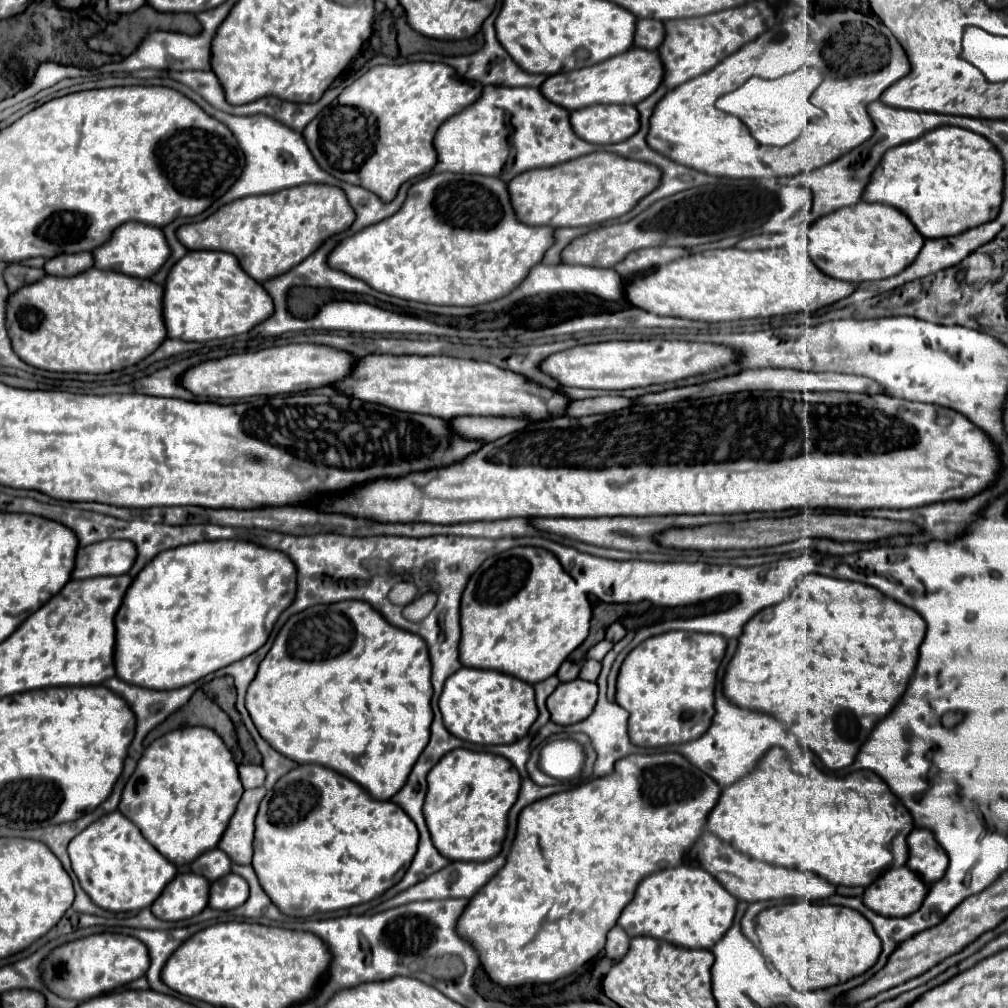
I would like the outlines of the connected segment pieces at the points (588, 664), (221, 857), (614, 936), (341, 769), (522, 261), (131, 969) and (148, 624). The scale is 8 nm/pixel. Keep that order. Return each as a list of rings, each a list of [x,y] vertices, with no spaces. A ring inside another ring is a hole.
[[[584,660],[582,662],[582,670],[580,670],[580,678],[596,682],[600,670],[602,670],[602,664],[598,660]]]
[[[218,848],[210,850],[210,852],[204,852],[198,860],[194,860],[190,864],[194,874],[200,874],[200,876],[204,876],[210,882],[230,874],[230,866],[232,866],[230,858],[222,850],[218,850]]]
[[[614,926],[608,932],[608,942],[606,942],[606,948],[604,948],[606,956],[612,958],[612,960],[620,960],[628,952],[628,944],[630,944],[628,934],[620,926]]]
[[[344,600],[344,602],[336,602],[336,604],[320,604],[320,606],[312,606],[306,608],[300,614],[294,614],[284,628],[278,632],[270,652],[266,654],[266,658],[262,660],[256,678],[252,680],[248,694],[246,694],[246,708],[250,712],[252,722],[256,724],[260,736],[278,752],[282,752],[286,758],[298,762],[298,764],[320,764],[326,766],[354,782],[358,782],[372,798],[376,800],[390,800],[408,780],[408,774],[412,770],[412,766],[416,764],[418,756],[422,754],[422,750],[428,744],[430,738],[430,724],[432,724],[432,708],[430,708],[430,698],[432,698],[432,684],[430,684],[430,658],[428,658],[428,648],[426,642],[412,634],[406,632],[402,628],[396,628],[392,624],[388,624],[380,612],[376,612],[370,604],[362,602],[362,600]]]
[[[444,172],[444,174],[432,174],[420,182],[416,182],[410,190],[408,190],[408,198],[404,202],[404,206],[390,218],[364,228],[362,232],[356,232],[354,236],[342,240],[332,254],[328,256],[328,264],[336,270],[342,270],[354,278],[366,280],[366,284],[370,284],[374,290],[396,296],[396,298],[404,298],[404,300],[414,300],[414,302],[424,302],[424,304],[438,304],[438,306],[478,306],[478,304],[486,304],[486,302],[494,302],[498,298],[508,296],[514,288],[518,288],[522,284],[522,280],[528,276],[528,272],[542,262],[546,250],[554,244],[554,228],[550,226],[528,226],[522,224],[516,218],[516,212],[510,204],[510,194],[506,188],[506,182],[494,178],[494,176],[472,176],[472,174],[452,174],[452,172]]]
[[[104,932],[54,948],[42,962],[40,970],[48,990],[52,990],[62,998],[72,998],[82,1002],[142,978],[148,966],[150,966],[148,948],[138,938]]]
[[[216,540],[216,542],[194,542],[194,544],[186,544],[186,546],[178,546],[174,550],[166,550],[162,554],[158,554],[150,564],[146,564],[146,568],[136,576],[136,580],[132,582],[132,586],[126,592],[126,598],[116,614],[116,652],[114,652],[114,660],[116,660],[116,674],[120,680],[134,684],[134,686],[142,686],[142,688],[180,688],[186,684],[192,684],[224,666],[230,666],[232,662],[238,662],[242,658],[246,658],[248,654],[254,654],[258,648],[262,648],[278,620],[278,616],[294,602],[294,592],[298,590],[296,586],[296,568],[294,562],[278,550],[270,550],[270,548],[262,548],[254,542],[242,542],[242,540]]]

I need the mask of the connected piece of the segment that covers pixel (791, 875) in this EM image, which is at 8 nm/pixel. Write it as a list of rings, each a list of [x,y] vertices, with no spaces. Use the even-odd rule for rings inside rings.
[[[744,854],[744,858],[748,860],[748,866],[746,868],[712,868],[712,876],[738,900],[744,900],[744,902],[758,902],[758,900],[778,900],[778,898],[804,898],[808,902],[814,902],[814,900],[824,900],[824,898],[830,898],[834,892],[836,892],[836,886],[832,886],[828,880],[820,878],[818,874],[812,874],[812,872],[804,872],[804,870],[794,870],[794,868],[782,868],[782,866],[772,866],[768,862],[760,862],[760,860],[754,860],[754,858],[748,858]]]

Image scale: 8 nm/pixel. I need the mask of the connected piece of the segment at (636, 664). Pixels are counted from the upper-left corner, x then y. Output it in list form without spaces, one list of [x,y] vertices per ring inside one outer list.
[[[666,632],[638,644],[624,660],[616,702],[630,712],[628,734],[632,744],[658,748],[696,740],[706,732],[714,716],[716,672],[726,654],[726,640],[718,634]]]

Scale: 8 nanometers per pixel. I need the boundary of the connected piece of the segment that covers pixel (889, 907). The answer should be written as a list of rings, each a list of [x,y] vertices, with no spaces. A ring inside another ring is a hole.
[[[892,868],[870,884],[864,892],[864,904],[876,914],[904,918],[914,914],[928,894],[926,882],[910,868]]]

